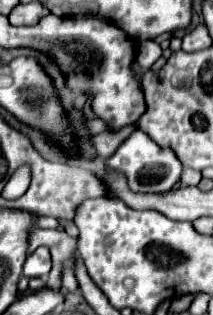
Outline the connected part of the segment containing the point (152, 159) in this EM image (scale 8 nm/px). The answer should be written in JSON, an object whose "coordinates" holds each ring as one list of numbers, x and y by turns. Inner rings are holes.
{"coordinates":[[140,129,132,131,122,141,122,145,116,149,116,153,106,159,106,165,108,165,108,169,116,169,116,171,126,173,128,185,136,193,162,193,162,191,170,191,180,181,180,175,182,175,182,165,180,165,176,153,172,153,172,149,158,147]]}

